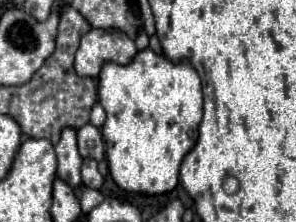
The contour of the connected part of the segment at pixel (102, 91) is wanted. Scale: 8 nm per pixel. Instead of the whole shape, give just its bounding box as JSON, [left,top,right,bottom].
[99,49,203,195]

